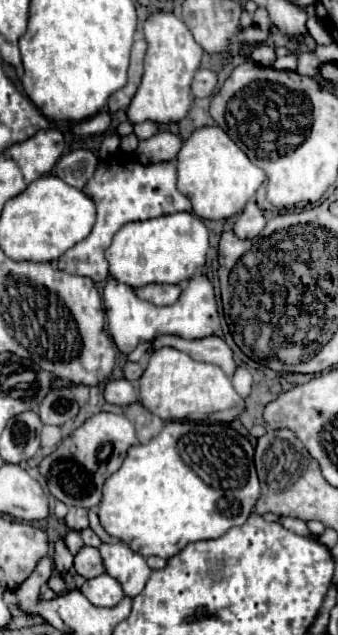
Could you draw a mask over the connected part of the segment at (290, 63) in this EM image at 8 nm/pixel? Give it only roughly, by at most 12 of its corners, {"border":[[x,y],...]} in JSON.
{"border":[[295,53],[287,57],[277,57],[273,63],[275,69],[297,69]]}

